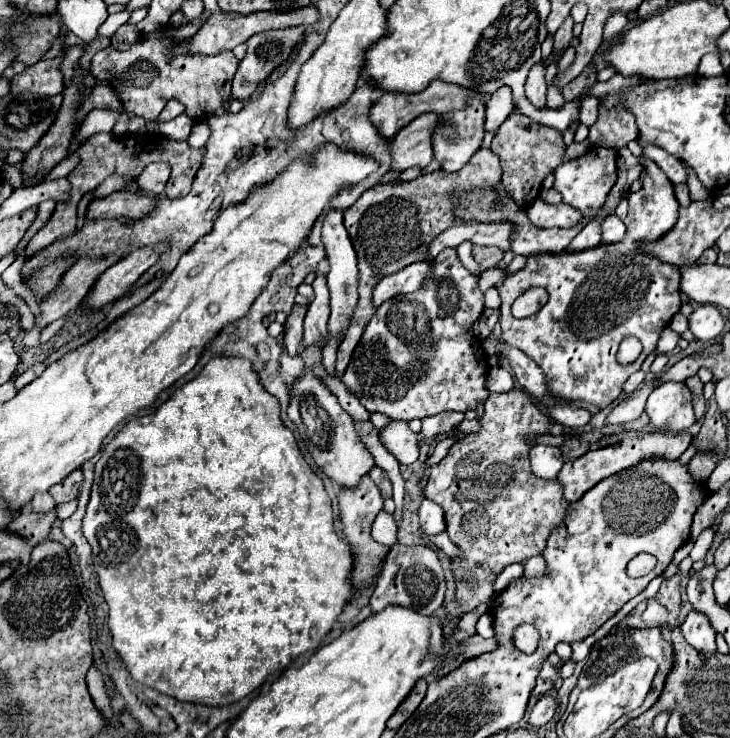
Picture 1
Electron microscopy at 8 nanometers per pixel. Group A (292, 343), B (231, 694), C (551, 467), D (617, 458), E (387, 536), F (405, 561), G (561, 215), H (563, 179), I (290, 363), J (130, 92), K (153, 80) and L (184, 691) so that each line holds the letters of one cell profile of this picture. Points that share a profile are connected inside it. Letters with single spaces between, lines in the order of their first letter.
A
B L
C
D
E
F
G
H
I
J K

